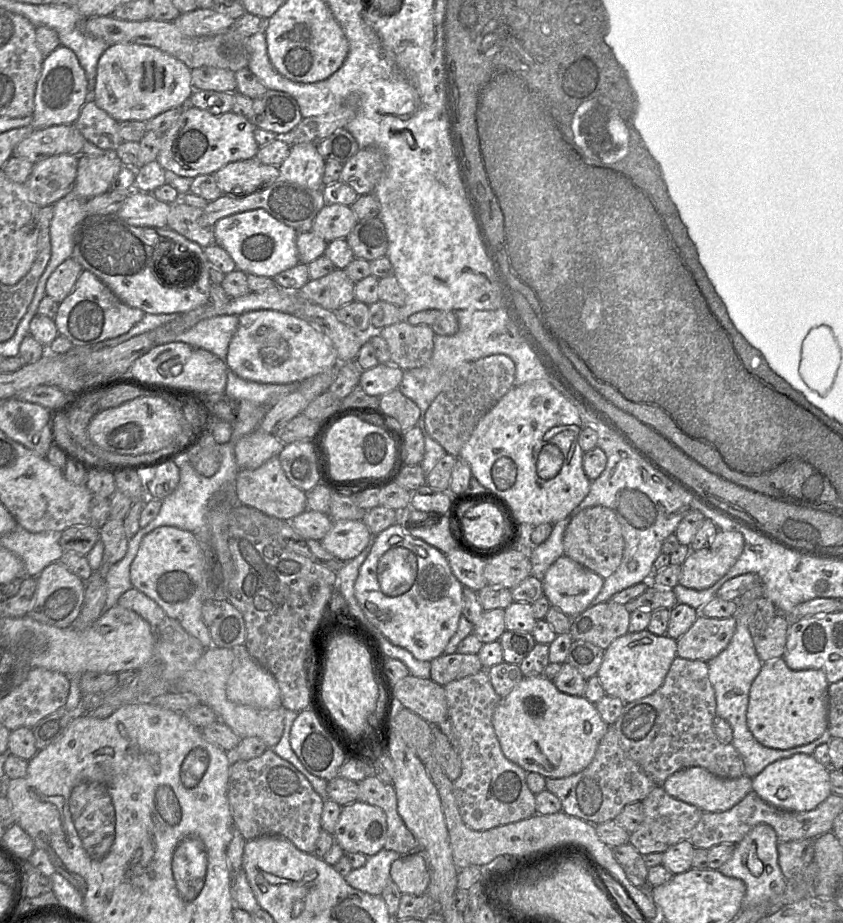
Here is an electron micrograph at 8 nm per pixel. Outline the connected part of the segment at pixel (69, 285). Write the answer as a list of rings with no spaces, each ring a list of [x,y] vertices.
[[[70,257],[61,263],[50,275],[46,283],[46,294],[61,303],[74,289],[83,267]]]

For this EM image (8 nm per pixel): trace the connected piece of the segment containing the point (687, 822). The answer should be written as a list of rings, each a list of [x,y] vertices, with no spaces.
[[[656,786],[641,803],[644,819],[639,827],[630,833],[629,842],[642,855],[664,853],[681,841],[690,840],[693,830],[704,813],[697,806],[672,797],[662,786]]]

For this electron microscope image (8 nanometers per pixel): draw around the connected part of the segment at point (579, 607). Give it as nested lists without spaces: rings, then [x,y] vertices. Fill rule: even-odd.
[[[565,555],[548,568],[542,579],[543,594],[551,606],[569,617],[590,607],[603,584],[604,578]]]

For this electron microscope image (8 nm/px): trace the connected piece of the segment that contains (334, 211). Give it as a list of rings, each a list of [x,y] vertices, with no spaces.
[[[325,204],[317,213],[312,232],[326,242],[346,238],[358,219],[351,206],[343,204]]]

